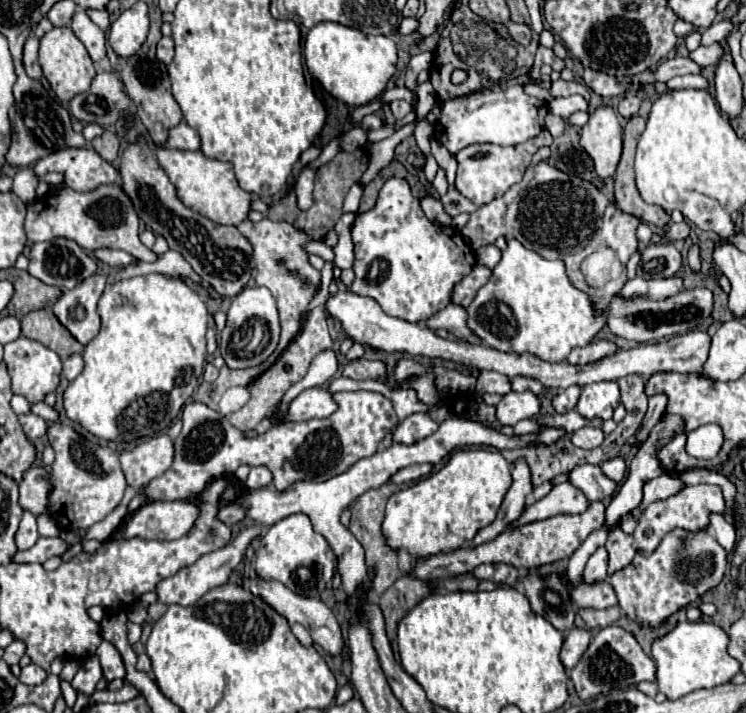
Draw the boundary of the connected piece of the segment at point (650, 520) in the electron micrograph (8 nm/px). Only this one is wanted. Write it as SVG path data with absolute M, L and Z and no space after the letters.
M710 484L686 486L682 492L670 496L666 500L654 502L642 512L642 516L638 518L638 526L632 534L634 536L634 548L644 552L644 554L650 554L670 530L674 530L674 528L684 528L684 530L706 528L708 526L708 514L710 512L722 514L724 508L726 508L726 502L724 502L720 486L710 486Z

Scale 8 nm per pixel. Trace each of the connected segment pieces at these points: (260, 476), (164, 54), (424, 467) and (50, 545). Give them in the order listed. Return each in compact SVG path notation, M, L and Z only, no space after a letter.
M258 466L258 468L252 468L250 470L250 476L246 480L246 488L250 490L256 490L256 488L264 488L272 482L272 474L270 470L266 470L264 466Z
M162 38L162 40L158 42L156 56L158 56L158 60L164 62L164 64L170 64L170 62L172 62L172 58L174 58L174 42L172 42L172 38Z
M414 464L414 466L408 466L408 468L402 468L398 470L390 482L394 484L402 484L402 482L414 482L414 480L420 480L424 476L428 476L432 472L432 464Z
M60 536L56 538L38 538L38 542L24 552L16 552L14 562L44 562L52 556L62 556L68 550L68 542Z

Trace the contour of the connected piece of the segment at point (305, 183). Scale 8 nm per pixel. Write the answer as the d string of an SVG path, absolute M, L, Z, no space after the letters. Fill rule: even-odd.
M302 166L298 182L296 182L296 194L298 194L298 206L302 210L308 210L312 206L312 186L314 186L316 170L310 166Z

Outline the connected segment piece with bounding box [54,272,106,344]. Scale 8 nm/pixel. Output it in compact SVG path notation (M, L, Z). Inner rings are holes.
M96 272L82 280L74 290L64 290L54 304L56 318L72 332L80 344L88 344L100 330L96 302L106 286L106 276Z

